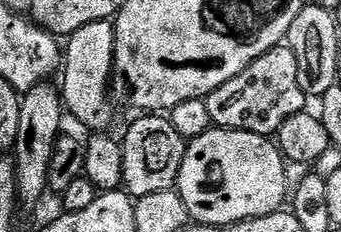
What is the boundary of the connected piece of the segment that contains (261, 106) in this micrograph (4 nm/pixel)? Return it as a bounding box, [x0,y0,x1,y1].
[204,46,308,137]

